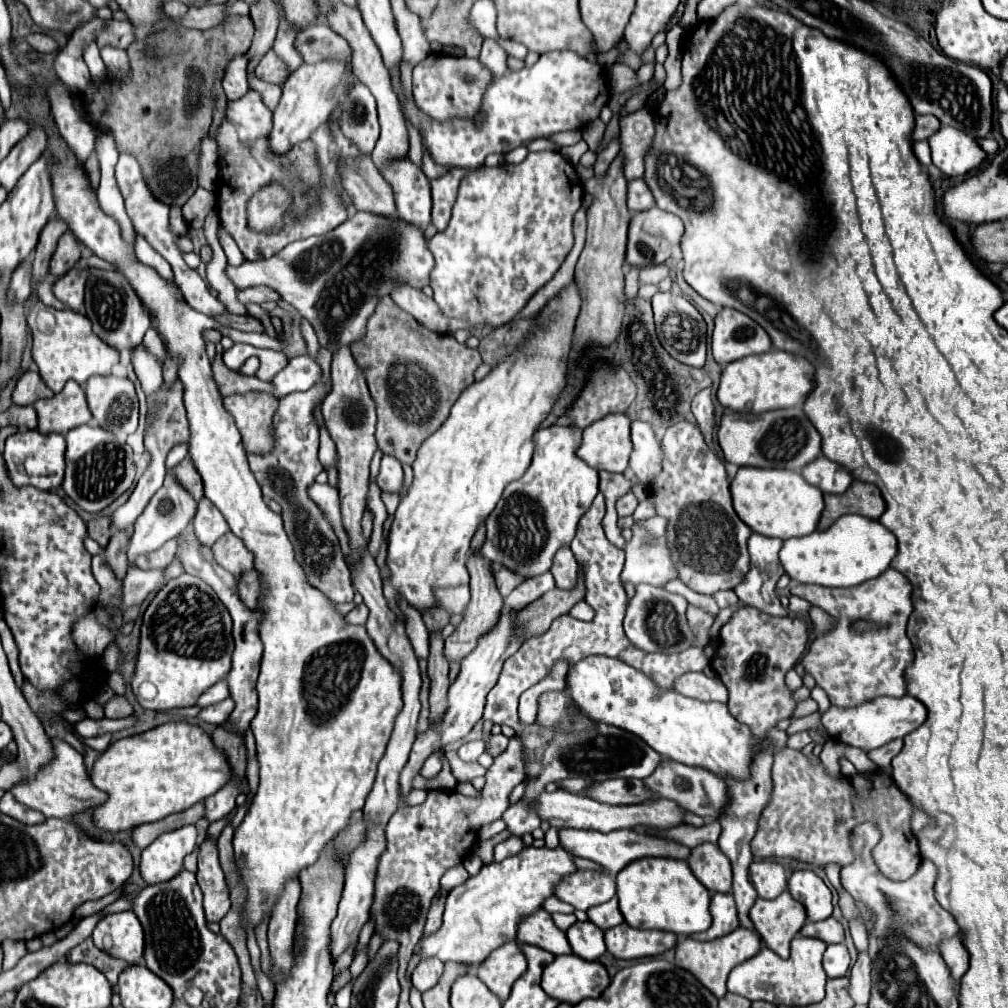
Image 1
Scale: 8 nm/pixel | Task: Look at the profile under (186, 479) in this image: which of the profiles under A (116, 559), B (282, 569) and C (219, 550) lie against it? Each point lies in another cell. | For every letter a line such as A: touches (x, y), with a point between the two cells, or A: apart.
A: apart
B: touches (197, 472)
C: apart

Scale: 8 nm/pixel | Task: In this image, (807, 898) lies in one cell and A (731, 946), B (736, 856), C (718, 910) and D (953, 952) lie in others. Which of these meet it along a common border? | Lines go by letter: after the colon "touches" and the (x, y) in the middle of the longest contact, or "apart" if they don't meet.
A: apart
B: apart
C: apart
D: apart

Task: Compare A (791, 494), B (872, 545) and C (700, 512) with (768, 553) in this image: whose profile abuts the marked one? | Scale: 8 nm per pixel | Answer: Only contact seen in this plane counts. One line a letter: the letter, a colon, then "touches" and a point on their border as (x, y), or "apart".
A: touches (768, 536)
B: touches (779, 559)
C: touches (749, 561)

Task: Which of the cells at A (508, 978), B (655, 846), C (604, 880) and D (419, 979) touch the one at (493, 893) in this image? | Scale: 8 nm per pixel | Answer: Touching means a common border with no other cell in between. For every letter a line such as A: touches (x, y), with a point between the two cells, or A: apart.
A: touches (494, 949)
B: touches (567, 849)
C: touches (562, 879)
D: touches (433, 957)

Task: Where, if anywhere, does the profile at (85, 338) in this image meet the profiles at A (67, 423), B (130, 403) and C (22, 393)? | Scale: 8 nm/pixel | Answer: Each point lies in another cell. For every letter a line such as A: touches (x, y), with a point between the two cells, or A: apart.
A: touches (66, 383)
B: touches (99, 375)
C: touches (43, 380)

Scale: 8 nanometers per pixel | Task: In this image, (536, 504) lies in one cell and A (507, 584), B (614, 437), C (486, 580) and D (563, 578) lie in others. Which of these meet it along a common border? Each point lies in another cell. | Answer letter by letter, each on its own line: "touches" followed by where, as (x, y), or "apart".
A: touches (508, 568)
B: touches (582, 458)
C: touches (484, 557)
D: touches (555, 554)

